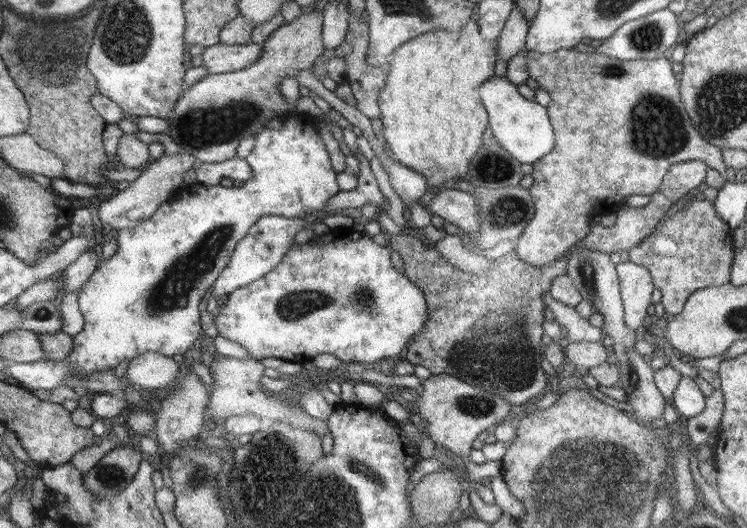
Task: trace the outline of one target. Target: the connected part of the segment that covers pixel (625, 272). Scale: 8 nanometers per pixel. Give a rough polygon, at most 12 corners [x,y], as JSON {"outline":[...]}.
{"outline":[[624,258],[617,273],[626,328],[637,332],[650,304],[650,274]]}

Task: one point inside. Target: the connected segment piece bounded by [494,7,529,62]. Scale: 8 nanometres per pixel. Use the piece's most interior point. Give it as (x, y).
(513, 34)

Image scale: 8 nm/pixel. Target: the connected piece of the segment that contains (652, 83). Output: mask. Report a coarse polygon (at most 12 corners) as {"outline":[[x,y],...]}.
{"outline":[[528,51],[555,150],[513,245],[545,266],[675,163],[731,174],[663,56]]}

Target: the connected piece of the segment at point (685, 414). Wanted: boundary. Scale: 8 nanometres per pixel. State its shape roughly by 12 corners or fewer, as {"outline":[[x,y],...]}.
{"outline":[[682,376],[671,406],[687,420],[702,414],[706,403],[691,378]]}

